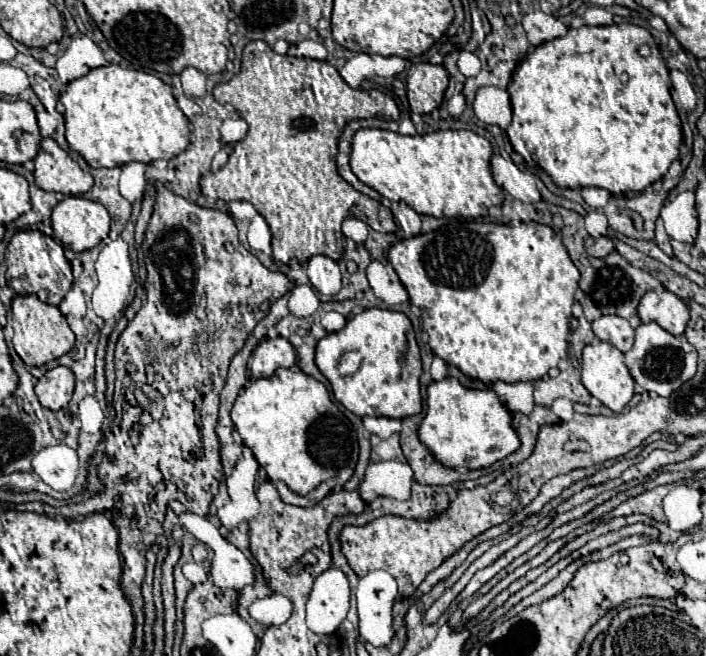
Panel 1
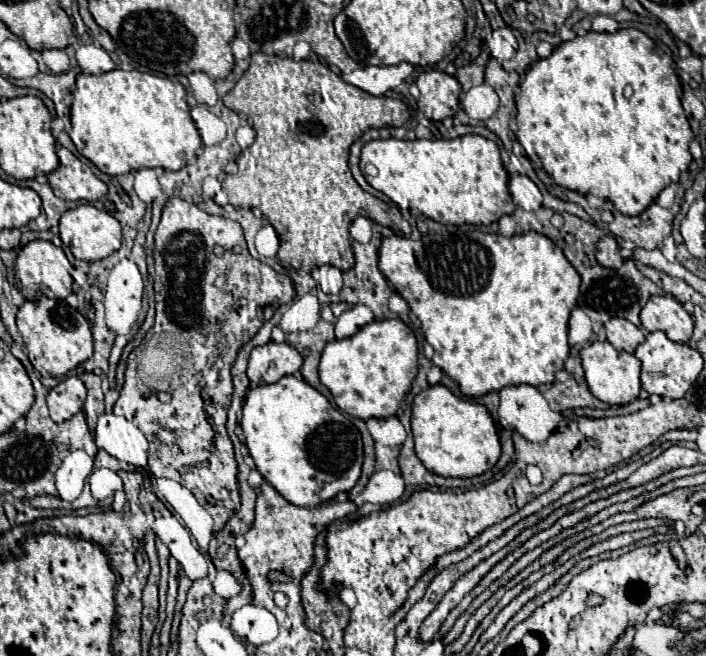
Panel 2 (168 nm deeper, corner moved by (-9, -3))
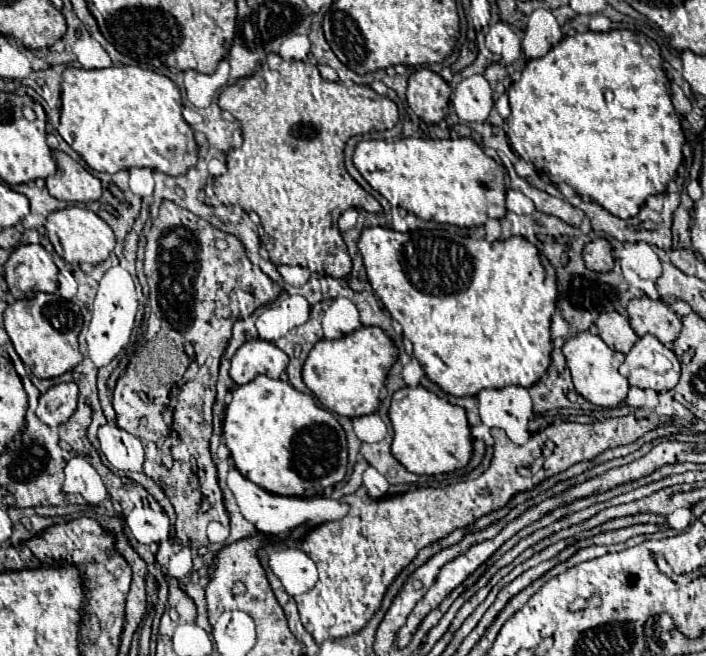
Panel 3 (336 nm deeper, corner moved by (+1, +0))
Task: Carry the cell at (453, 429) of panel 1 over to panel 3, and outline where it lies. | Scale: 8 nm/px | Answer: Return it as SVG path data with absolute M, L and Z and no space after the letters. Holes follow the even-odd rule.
M406 386L392 396L390 422L394 428L392 454L414 474L446 474L466 468L472 458L472 434L466 410L436 396L424 386Z

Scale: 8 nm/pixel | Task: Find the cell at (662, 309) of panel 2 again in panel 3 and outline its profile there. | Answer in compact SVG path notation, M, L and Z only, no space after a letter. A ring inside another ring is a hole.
M648 296L630 300L628 320L638 336L654 334L666 346L670 346L682 330L682 320L662 300Z

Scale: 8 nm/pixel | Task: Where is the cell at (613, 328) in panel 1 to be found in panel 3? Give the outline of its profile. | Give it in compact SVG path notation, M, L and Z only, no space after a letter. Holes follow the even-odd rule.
M618 312L600 314L596 320L596 328L598 328L598 336L612 350L618 350L622 354L626 354L638 340L638 334L632 330L630 322L624 316L620 316Z

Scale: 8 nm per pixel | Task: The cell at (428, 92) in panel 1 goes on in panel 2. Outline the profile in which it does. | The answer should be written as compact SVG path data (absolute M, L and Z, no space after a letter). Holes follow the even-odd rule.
M430 69L418 75L416 85L420 89L418 107L430 121L442 121L454 117L458 111L458 97L462 93L456 77Z

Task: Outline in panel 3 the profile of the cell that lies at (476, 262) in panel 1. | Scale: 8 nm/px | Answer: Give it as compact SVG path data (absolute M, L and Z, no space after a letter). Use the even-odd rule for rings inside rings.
M366 228L358 240L358 250L364 258L364 268L368 274L368 280L376 292L376 296L382 300L384 308L390 310L392 318L402 326L402 332L406 338L410 338L414 346L414 358L420 362L422 370L426 376L438 384L446 394L452 396L476 396L484 388L504 388L510 384L516 386L532 386L538 382L538 378L548 370L550 366L550 352L552 352L552 338L550 338L550 318L556 310L556 270L548 266L548 262L542 258L538 248L530 244L522 236L512 236L508 240L474 240L470 236L460 236L456 232L448 232L444 228L434 228L434 230L416 230L416 232L394 232L388 228Z

